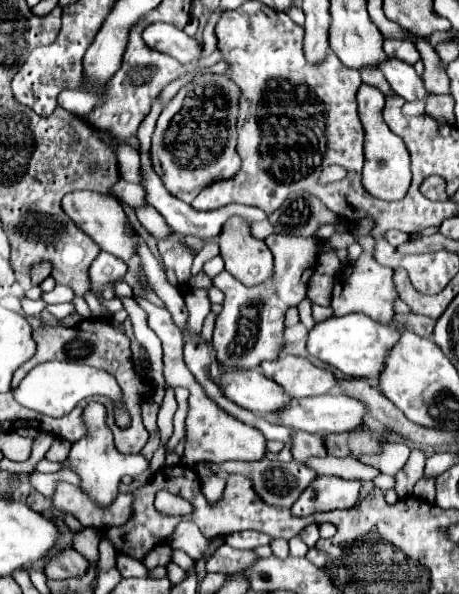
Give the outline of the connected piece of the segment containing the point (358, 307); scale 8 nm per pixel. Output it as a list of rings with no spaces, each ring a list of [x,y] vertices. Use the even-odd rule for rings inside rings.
[[[357,236],[357,242],[363,246],[363,254],[349,266],[343,266],[337,276],[335,276],[335,288],[333,288],[333,300],[331,300],[331,308],[337,316],[345,316],[345,314],[367,314],[369,318],[377,320],[377,322],[385,322],[389,324],[395,316],[393,304],[399,298],[395,282],[393,282],[393,274],[395,270],[389,266],[381,266],[379,262],[375,262],[373,258],[373,250],[375,250],[375,242],[371,236]]]

